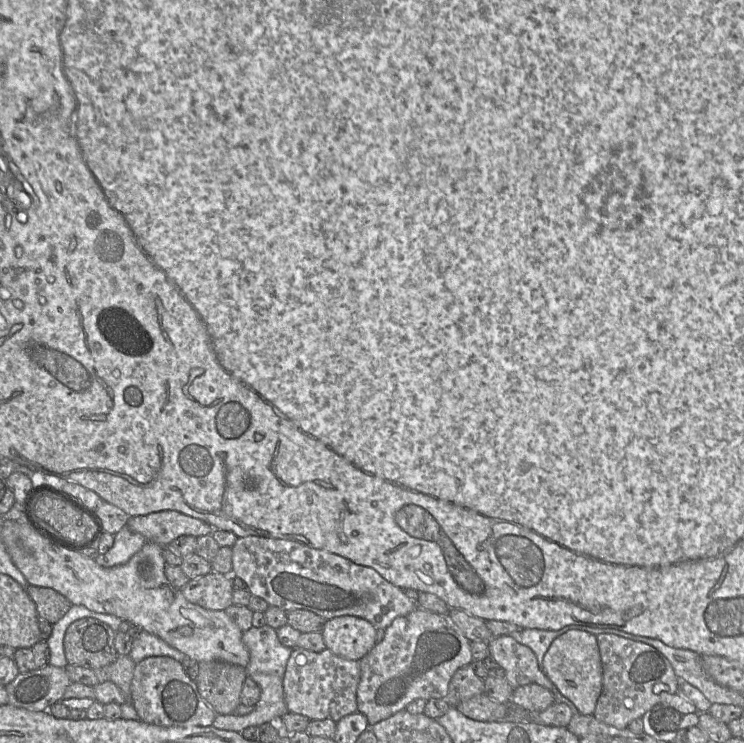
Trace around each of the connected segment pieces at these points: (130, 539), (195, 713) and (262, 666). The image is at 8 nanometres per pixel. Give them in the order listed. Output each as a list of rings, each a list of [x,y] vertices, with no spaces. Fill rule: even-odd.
[[[127,525],[114,535],[114,545],[105,554],[99,554],[95,561],[103,567],[111,568],[125,564],[146,543],[146,538],[131,531]]]
[[[169,656],[148,657],[137,663],[131,685],[131,702],[139,719],[161,727],[211,726],[217,713],[200,695],[183,665]]]
[[[268,625],[251,627],[243,632],[242,640],[250,653],[248,676],[265,673],[283,678],[293,649],[281,644],[276,629]]]

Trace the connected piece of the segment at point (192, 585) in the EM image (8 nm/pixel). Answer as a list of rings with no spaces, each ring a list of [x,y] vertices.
[[[214,571],[189,580],[181,589],[189,602],[208,610],[225,610],[233,605],[233,590],[231,575]]]

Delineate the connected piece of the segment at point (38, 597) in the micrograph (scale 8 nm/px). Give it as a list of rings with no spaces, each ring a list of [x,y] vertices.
[[[29,585],[26,591],[36,605],[39,619],[45,619],[52,625],[72,606],[65,596],[52,588]]]

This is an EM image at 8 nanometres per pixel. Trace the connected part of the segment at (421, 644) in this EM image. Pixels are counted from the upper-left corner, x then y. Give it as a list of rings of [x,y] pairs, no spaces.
[[[416,607],[408,615],[395,618],[385,629],[384,639],[376,643],[369,653],[359,660],[361,675],[357,688],[357,712],[366,716],[371,727],[405,709],[416,699],[443,699],[448,694],[454,673],[472,661],[471,641],[447,616]]]

